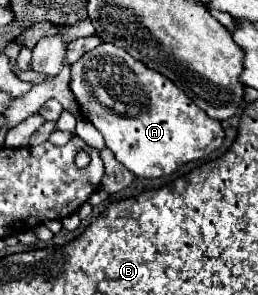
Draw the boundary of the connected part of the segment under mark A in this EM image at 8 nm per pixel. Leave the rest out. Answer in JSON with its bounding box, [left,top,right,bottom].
[70,42,224,178]

